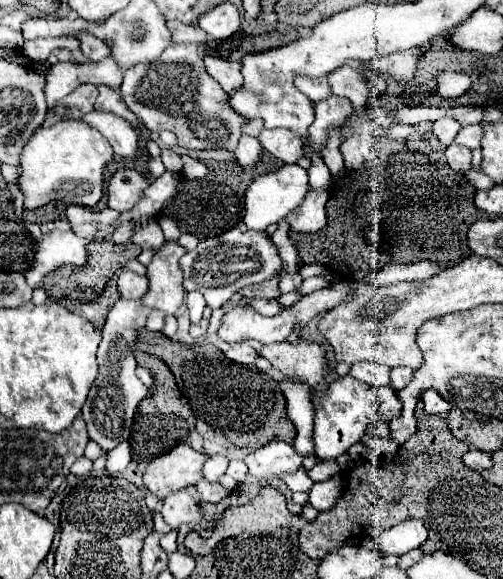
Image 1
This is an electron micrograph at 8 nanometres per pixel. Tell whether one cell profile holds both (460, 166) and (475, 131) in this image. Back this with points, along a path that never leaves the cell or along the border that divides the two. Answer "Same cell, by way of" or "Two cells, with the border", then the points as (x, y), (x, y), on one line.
Two cells, with the border (453, 143), (467, 147), (469, 148), (469, 150), (472, 151)

